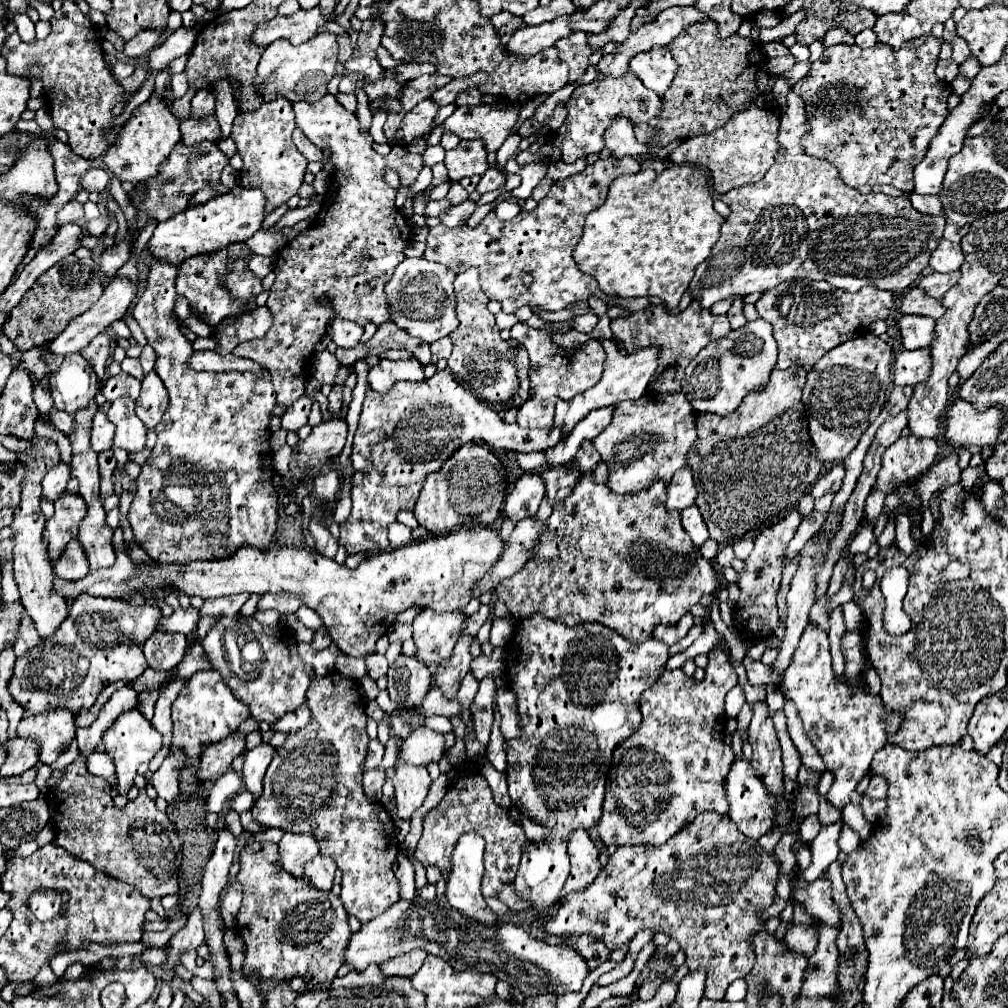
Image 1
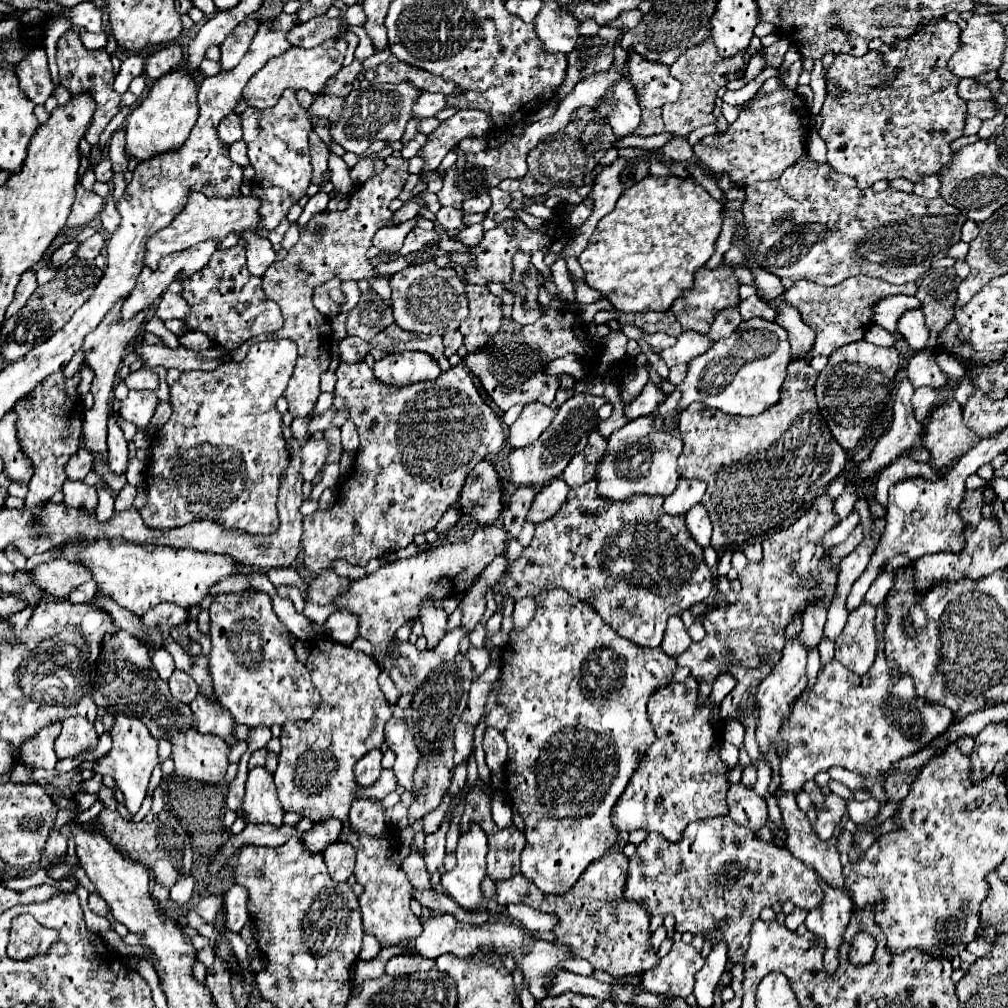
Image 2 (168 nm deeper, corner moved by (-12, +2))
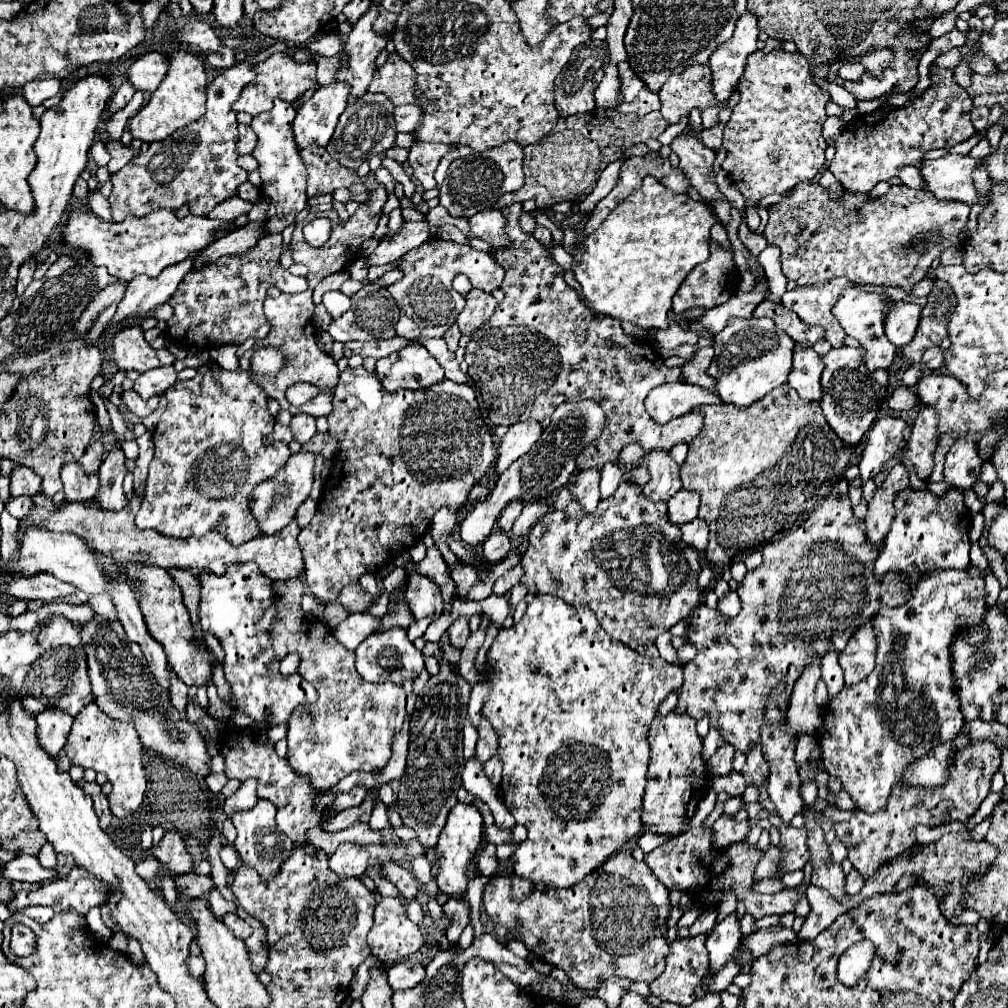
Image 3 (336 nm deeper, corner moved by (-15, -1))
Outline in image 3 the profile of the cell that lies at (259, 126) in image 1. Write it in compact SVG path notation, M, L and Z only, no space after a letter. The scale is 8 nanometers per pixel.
M275 100L273 110L253 116L253 122L251 122L251 128L259 136L253 156L259 162L259 172L261 172L261 180L263 180L261 190L265 196L271 198L271 204L275 206L275 216L267 220L267 228L271 234L283 232L289 224L295 222L297 214L307 206L307 194L305 194L307 172L305 172L303 160L299 156L299 146L295 144L295 138L293 138L293 130L291 130L293 118L295 118L293 106L289 102Z

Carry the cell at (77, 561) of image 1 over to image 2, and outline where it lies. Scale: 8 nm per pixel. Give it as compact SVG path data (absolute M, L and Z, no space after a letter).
M58 557L54 561L34 567L32 579L42 591L64 599L70 595L70 591L90 581L92 571L88 571L88 567L84 567L82 563L72 563L64 557Z

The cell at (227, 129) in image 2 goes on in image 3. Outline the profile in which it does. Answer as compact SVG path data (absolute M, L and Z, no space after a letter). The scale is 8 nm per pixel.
M239 124L239 142L237 142L237 152L239 154L251 154L255 148L255 132L251 126L243 126Z

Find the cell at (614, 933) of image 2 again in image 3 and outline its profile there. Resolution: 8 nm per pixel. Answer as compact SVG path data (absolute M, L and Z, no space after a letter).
M627 852L625 858L615 858L615 862L603 862L595 874L589 874L583 882L579 882L579 886L571 886L571 890L531 884L519 876L491 878L483 892L483 906L495 924L505 926L507 930L515 930L519 926L521 932L517 940L521 940L535 958L561 968L581 990L597 990L611 976L651 984L665 970L665 958L669 954L669 890L655 878L651 868L645 862L637 862L631 852Z

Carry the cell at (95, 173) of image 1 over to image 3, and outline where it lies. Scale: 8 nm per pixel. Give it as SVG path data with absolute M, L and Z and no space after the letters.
M119 140L107 142L107 148L109 148L109 154L111 154L111 162L109 162L109 172L111 174L119 172L133 158L131 146L123 146Z

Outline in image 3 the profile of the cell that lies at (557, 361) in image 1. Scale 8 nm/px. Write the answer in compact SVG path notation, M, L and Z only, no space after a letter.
M535 420L529 422L517 422L513 424L507 434L499 440L497 448L497 462L493 466L493 472L499 476L503 470L507 470L517 458L527 454L531 446L541 438L541 424Z

